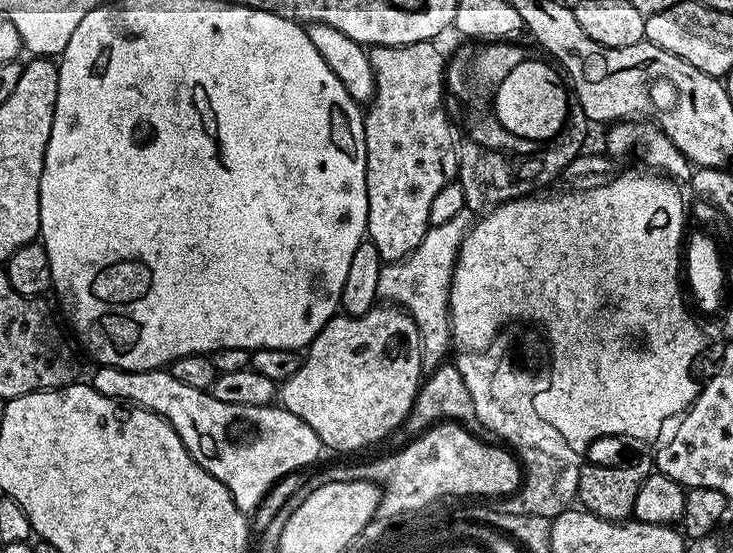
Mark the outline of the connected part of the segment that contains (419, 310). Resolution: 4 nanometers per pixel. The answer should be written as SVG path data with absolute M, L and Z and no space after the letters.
M467 206L448 222L430 226L422 242L404 260L381 265L378 290L381 299L401 307L418 326L420 346L420 370L428 375L447 359L451 347L451 324L449 322L449 286L452 284L452 267L457 250L466 233L475 224L476 214Z

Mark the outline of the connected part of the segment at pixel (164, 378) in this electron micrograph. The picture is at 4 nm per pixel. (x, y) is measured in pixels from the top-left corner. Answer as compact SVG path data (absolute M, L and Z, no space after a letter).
M107 366L95 370L90 383L98 394L145 408L170 422L190 458L230 490L238 510L245 514L252 514L283 476L310 467L322 453L318 434L283 406L230 406L230 402L218 402L211 391L194 390L194 386L178 382L168 370L131 372Z

